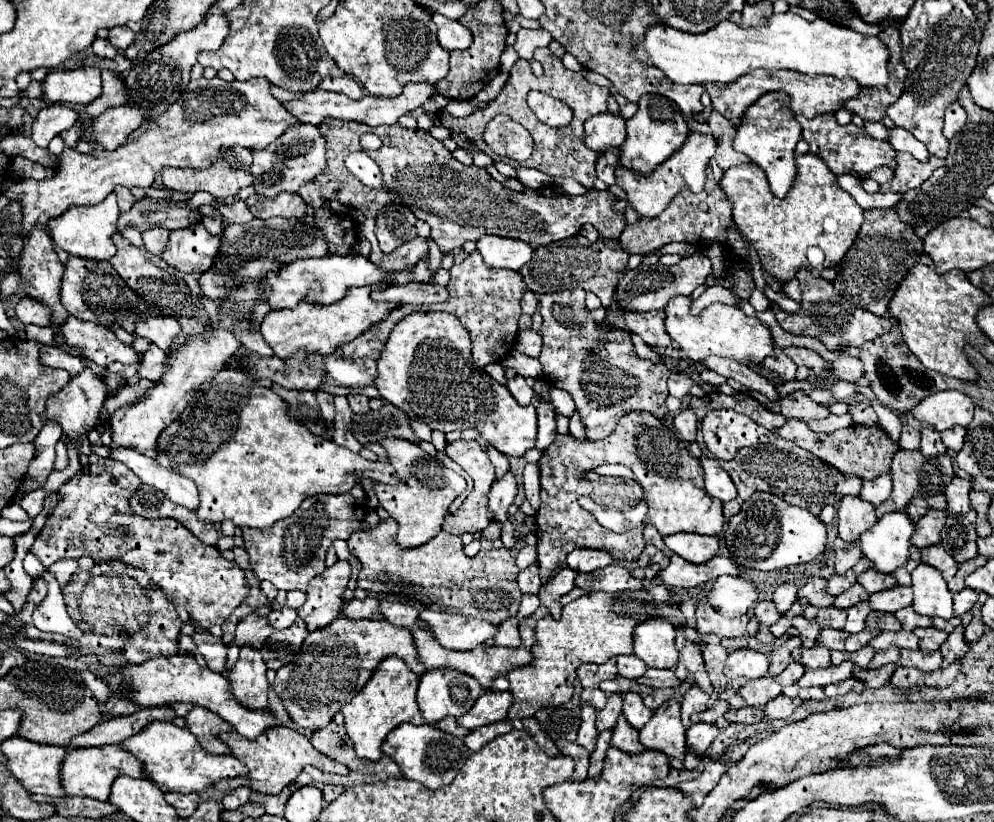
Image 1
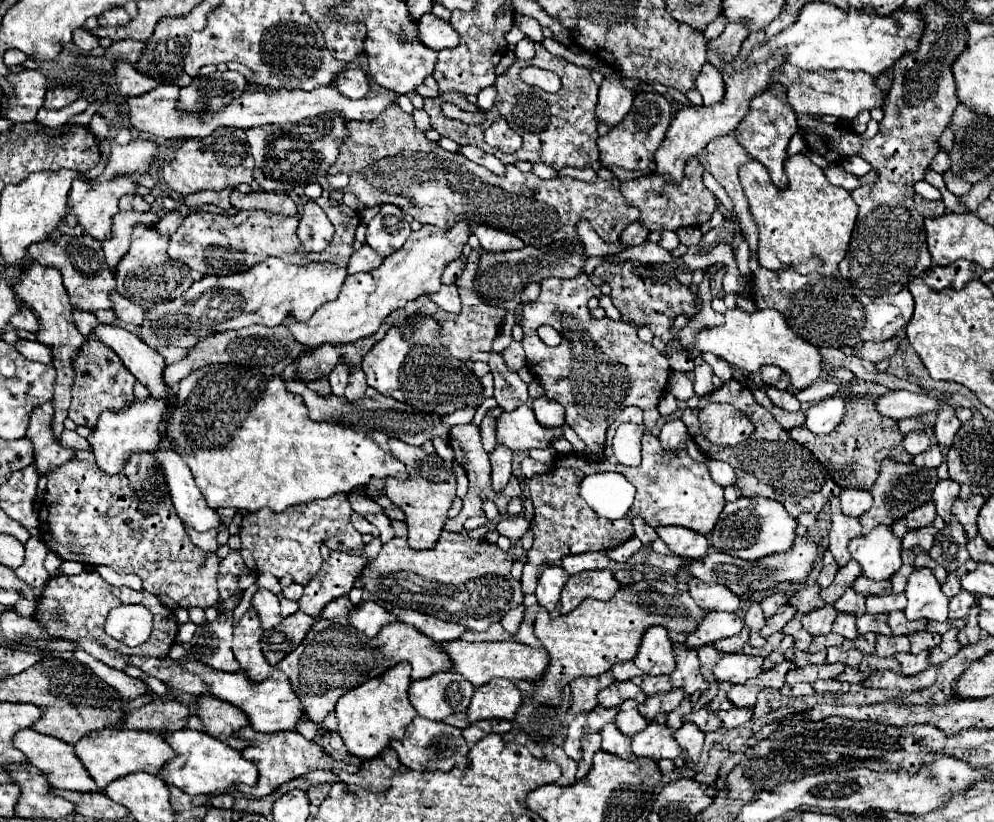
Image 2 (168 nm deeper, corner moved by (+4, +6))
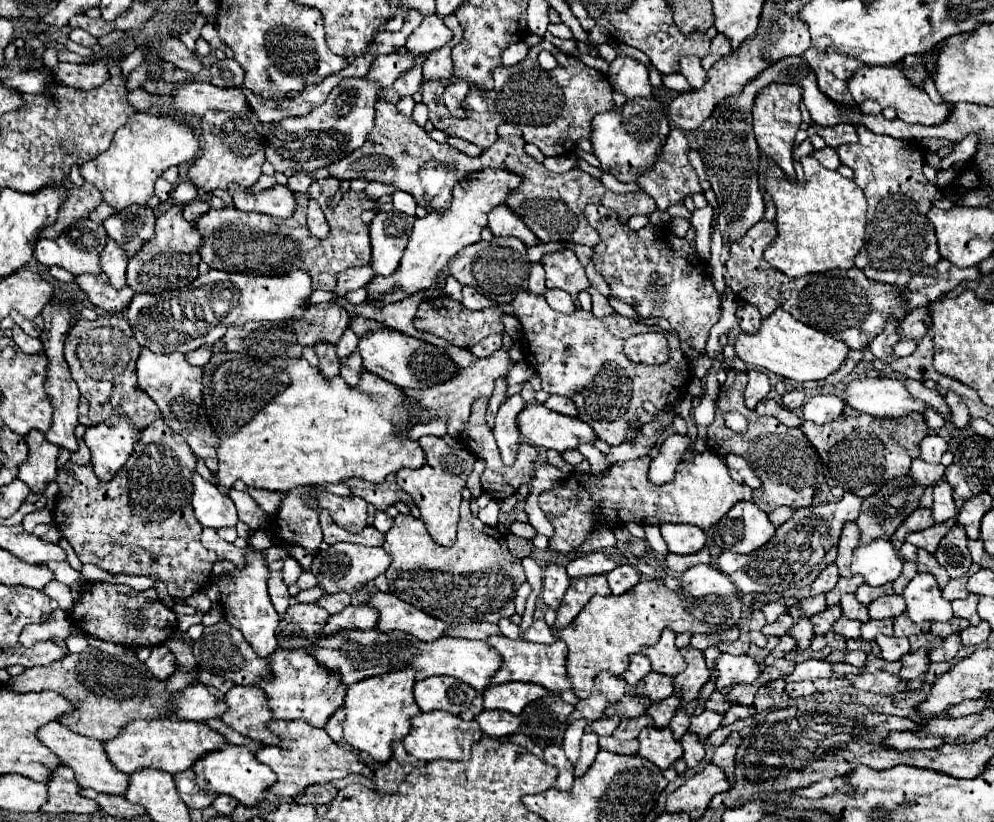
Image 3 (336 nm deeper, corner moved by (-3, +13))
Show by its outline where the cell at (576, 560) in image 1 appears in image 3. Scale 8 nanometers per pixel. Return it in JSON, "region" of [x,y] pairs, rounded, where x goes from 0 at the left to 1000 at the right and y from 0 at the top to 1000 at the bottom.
{"region":[[[597,672],[591,676],[582,676],[570,686],[572,703],[585,701],[599,701],[599,698],[613,698],[619,691],[619,681],[607,672]]]}

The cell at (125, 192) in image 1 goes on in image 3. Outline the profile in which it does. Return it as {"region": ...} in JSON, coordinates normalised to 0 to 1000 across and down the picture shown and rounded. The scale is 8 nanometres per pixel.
{"region":[[[134,251],[138,255],[138,263],[136,265],[120,265],[120,263],[112,263],[108,265],[108,270],[104,270],[108,285],[112,292],[120,294],[128,309],[128,314],[134,314],[146,294],[150,294],[154,287],[156,287],[156,263],[154,263],[154,255],[152,253],[140,253],[140,251]]]}

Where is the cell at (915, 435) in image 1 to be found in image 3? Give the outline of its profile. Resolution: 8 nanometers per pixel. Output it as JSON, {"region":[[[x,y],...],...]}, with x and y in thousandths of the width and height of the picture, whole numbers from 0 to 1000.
{"region":[[[933,530],[927,538],[927,557],[937,564],[945,564],[949,550],[953,547],[953,538],[947,530]]]}

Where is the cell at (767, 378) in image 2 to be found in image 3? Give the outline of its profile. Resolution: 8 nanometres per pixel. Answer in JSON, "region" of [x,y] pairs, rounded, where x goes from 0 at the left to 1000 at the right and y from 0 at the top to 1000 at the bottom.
{"region":[[[756,450],[752,457],[754,457],[754,465],[749,470],[749,494],[760,496],[774,477],[774,460],[764,450]]]}

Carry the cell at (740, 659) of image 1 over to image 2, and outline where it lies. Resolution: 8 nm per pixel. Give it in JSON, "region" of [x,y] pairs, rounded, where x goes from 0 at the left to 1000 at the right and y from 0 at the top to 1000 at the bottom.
{"region":[[[728,794],[718,811],[718,824],[722,828],[751,831],[757,824],[763,824],[767,816],[767,799],[751,794]]]}

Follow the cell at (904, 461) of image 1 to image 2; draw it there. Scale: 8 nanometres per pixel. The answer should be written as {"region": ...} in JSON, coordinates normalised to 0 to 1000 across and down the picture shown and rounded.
{"region":[[[889,561],[885,578],[877,592],[879,612],[877,617],[865,629],[869,644],[867,648],[875,648],[881,639],[897,639],[901,631],[909,629],[913,622],[926,617],[928,612],[938,607],[938,595],[944,588],[944,573],[942,571],[922,571],[918,563],[903,563],[903,561]]]}

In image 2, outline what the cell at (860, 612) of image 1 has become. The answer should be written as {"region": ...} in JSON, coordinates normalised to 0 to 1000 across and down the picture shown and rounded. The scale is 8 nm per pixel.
{"region":[[[843,746],[841,755],[837,760],[837,768],[845,770],[847,775],[853,775],[853,777],[861,777],[865,773],[861,765],[861,753],[857,751],[857,746]]]}

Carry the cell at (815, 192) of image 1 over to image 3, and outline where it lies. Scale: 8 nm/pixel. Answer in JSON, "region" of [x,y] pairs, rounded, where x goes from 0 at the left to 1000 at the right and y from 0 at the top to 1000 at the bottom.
{"region":[[[818,190],[805,193],[810,204],[811,219],[796,224],[790,214],[782,217],[782,202],[772,207],[770,229],[776,234],[782,251],[784,285],[780,294],[770,304],[770,316],[792,333],[794,338],[806,338],[812,333],[832,331],[840,326],[858,326],[858,314],[870,294],[872,246],[868,231],[844,209],[832,207],[820,200]]]}

